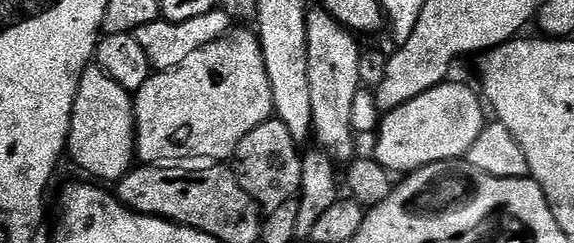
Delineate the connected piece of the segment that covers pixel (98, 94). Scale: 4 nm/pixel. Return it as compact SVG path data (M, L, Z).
M91 66L83 70L83 78L79 78L79 90L75 94L75 106L71 110L67 156L89 175L86 177L97 182L116 182L134 167L136 150L133 96L103 69Z

